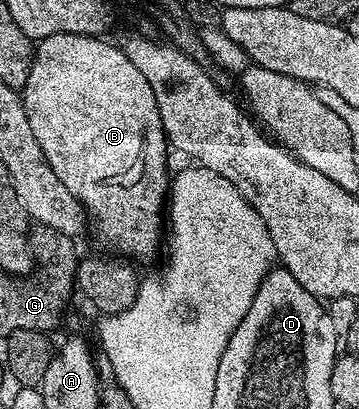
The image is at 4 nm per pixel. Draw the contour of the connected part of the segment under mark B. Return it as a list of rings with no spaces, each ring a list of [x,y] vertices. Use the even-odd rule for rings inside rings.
[[[57,33],[38,40],[33,65],[29,69],[29,81],[25,81],[21,92],[23,108],[25,117],[29,117],[29,129],[33,129],[33,135],[38,136],[39,142],[43,144],[43,149],[47,152],[53,173],[57,173],[57,177],[61,177],[61,185],[65,185],[65,189],[69,189],[69,193],[77,197],[79,204],[90,216],[90,226],[93,231],[95,227],[100,241],[105,246],[112,247],[115,250],[112,252],[128,260],[151,259],[158,247],[160,250],[161,236],[165,231],[165,208],[169,203],[169,171],[167,175],[169,144],[161,125],[161,113],[157,113],[157,101],[153,98],[153,89],[149,89],[149,81],[145,81],[145,73],[141,73],[141,69],[137,69],[137,65],[133,65],[133,61],[125,57],[122,46],[115,44],[114,47],[105,40],[106,38],[97,35],[78,35],[77,33]]]

